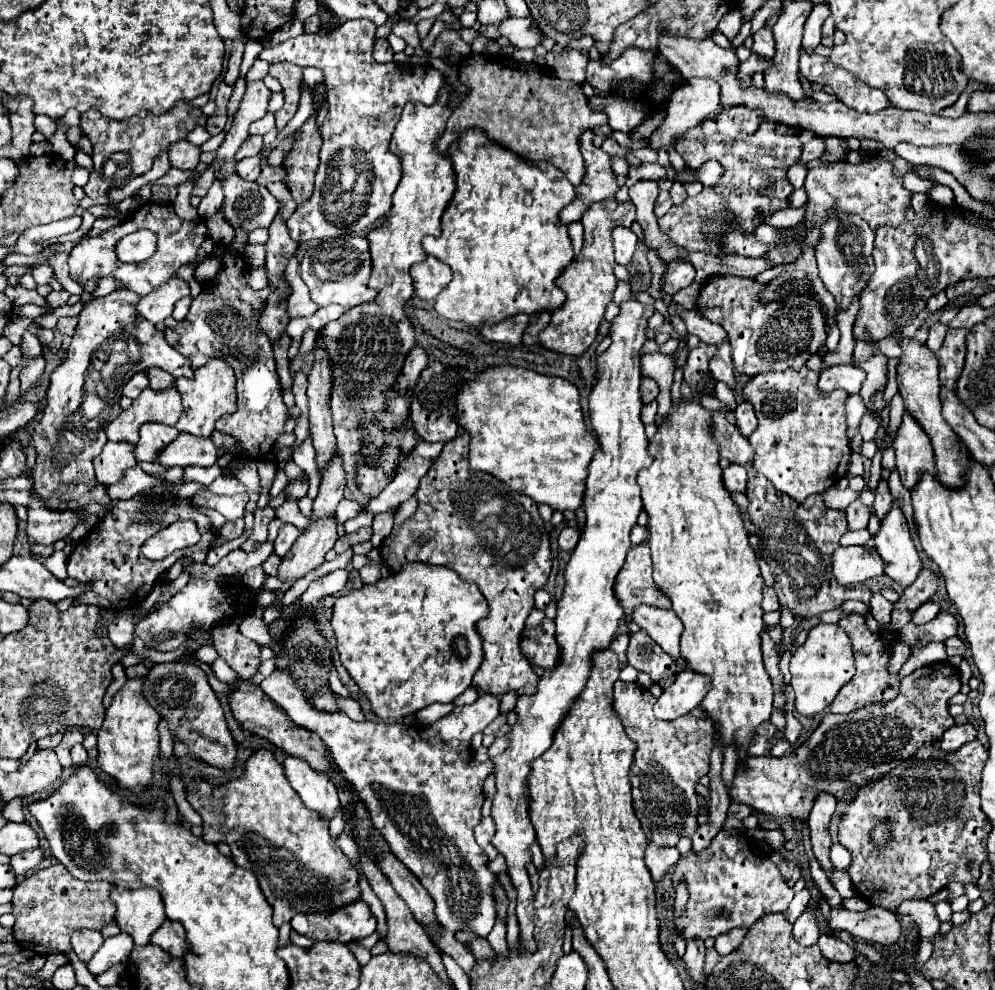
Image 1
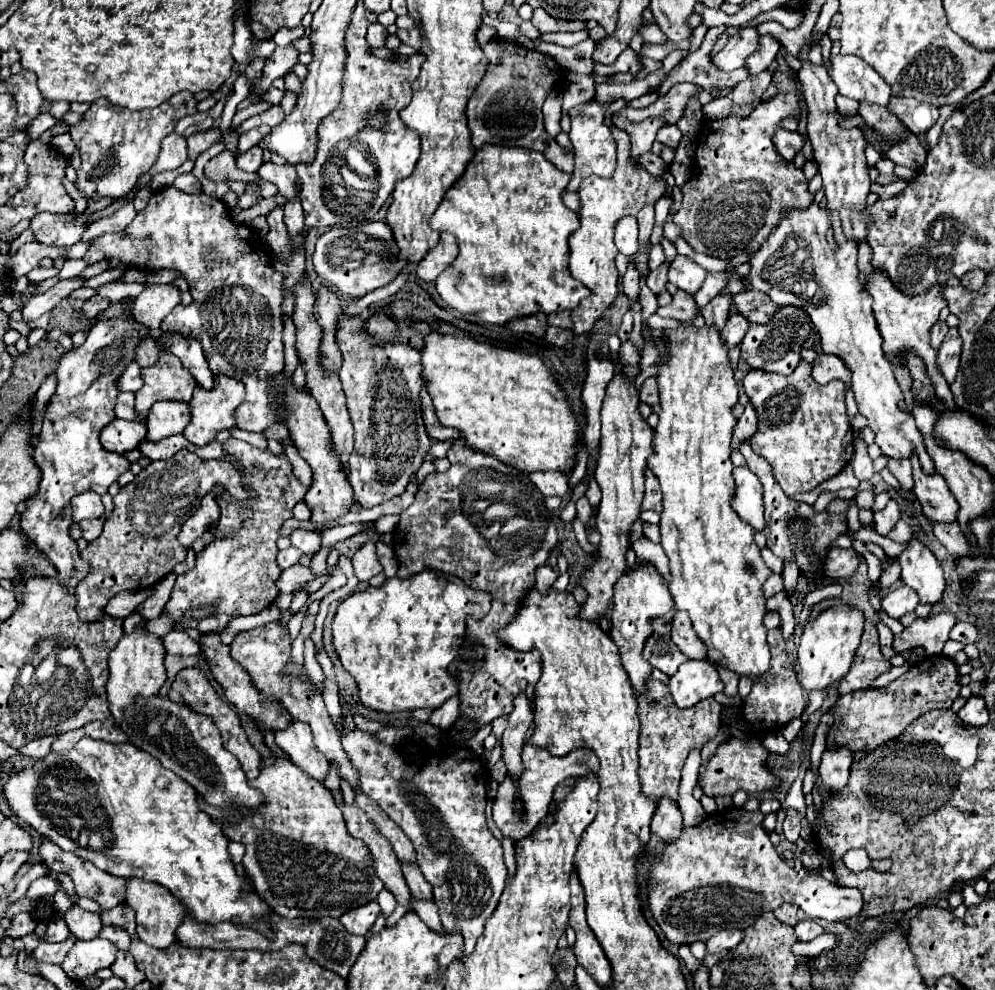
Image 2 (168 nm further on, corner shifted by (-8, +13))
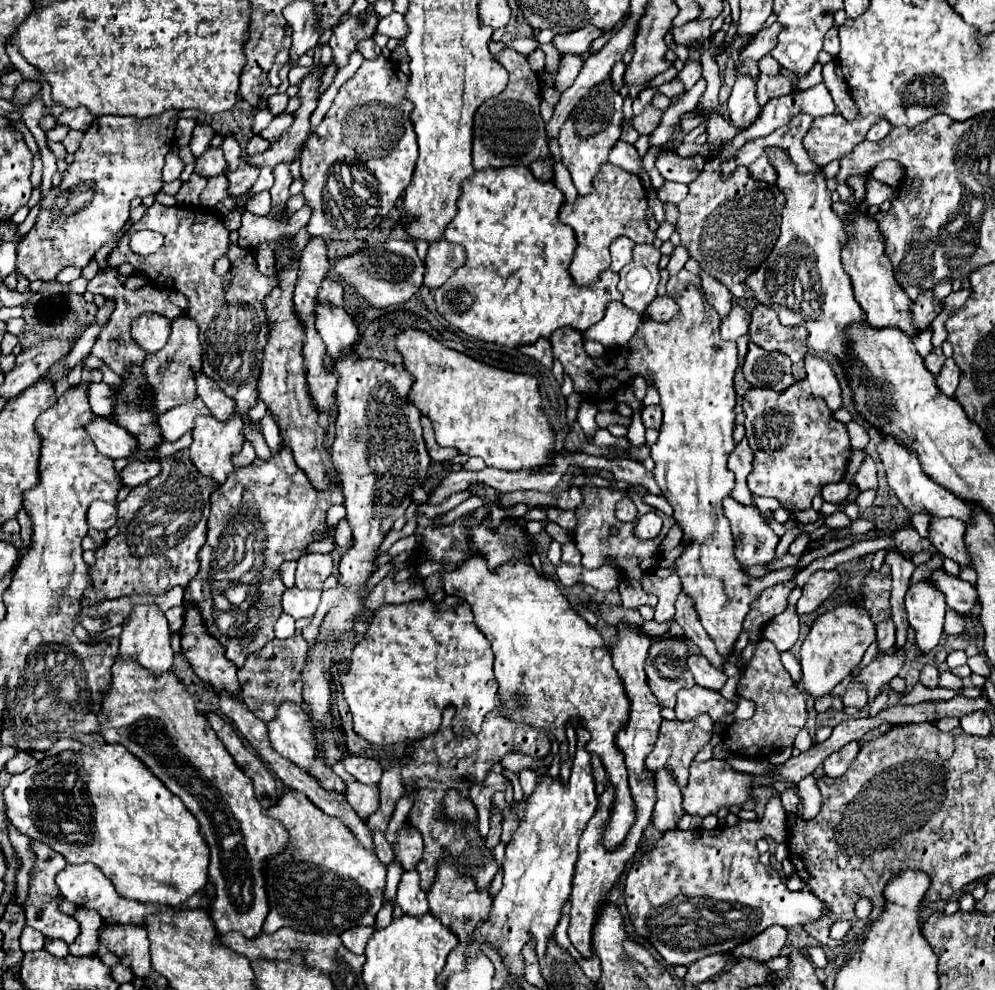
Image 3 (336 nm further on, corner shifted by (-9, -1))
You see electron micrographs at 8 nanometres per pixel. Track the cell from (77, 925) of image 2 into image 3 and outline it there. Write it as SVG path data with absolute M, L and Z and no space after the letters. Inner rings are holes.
M33 842L31 844L31 850L37 854L37 864L35 864L35 870L33 870L33 880L31 880L31 888L29 888L29 898L25 902L25 914L27 914L27 924L33 926L35 930L43 932L47 938L59 938L67 944L73 944L75 938L79 936L81 932L81 926L79 922L73 918L73 916L67 916L59 910L59 900L55 900L55 896L59 894L57 892L57 886L53 884L55 880L55 874L65 868L65 860L63 856L57 856L57 852L53 852L53 848L49 848L47 844L37 844Z

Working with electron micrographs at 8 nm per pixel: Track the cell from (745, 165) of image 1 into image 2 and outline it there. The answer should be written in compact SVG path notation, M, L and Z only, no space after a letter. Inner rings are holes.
M778 56L776 62L780 64L780 70L774 72L774 82L788 78L788 82L778 84L780 94L776 96L780 98L760 104L748 118L704 120L704 126L696 134L698 136L696 138L696 154L698 154L696 168L690 180L682 186L682 194L684 194L682 208L674 214L672 222L676 222L682 228L682 238L696 252L702 252L706 256L730 260L740 252L746 252L746 254L756 252L762 246L762 242L770 236L774 226L778 224L782 210L792 208L792 206L806 208L814 200L814 196L808 192L808 182L802 170L798 170L792 162L786 162L784 158L780 158L772 142L774 130L780 128L780 122L786 116L800 116L798 88L796 88L798 82L790 76L790 68L786 66L784 58Z

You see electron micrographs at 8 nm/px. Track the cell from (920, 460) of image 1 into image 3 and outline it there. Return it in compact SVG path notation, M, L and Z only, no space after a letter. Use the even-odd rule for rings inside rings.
M929 516L929 540L933 546L947 558L955 560L957 564L969 564L969 556L963 544L965 524L957 518L939 518Z

